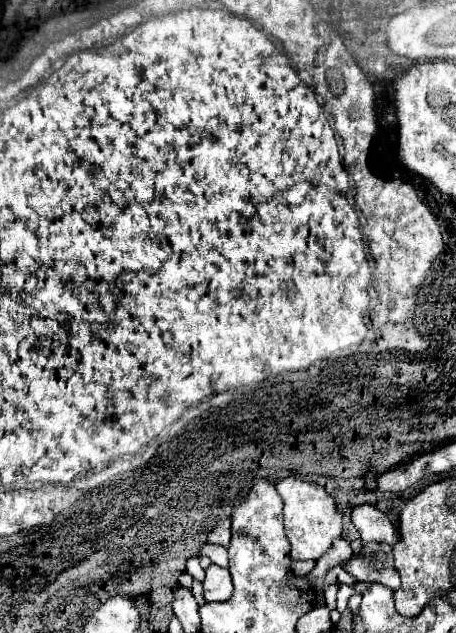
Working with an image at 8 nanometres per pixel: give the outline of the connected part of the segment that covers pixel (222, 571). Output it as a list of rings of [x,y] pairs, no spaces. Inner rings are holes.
[[[216,564],[206,568],[206,580],[204,580],[204,598],[206,602],[226,602],[232,598],[232,578],[226,568],[220,568]]]

